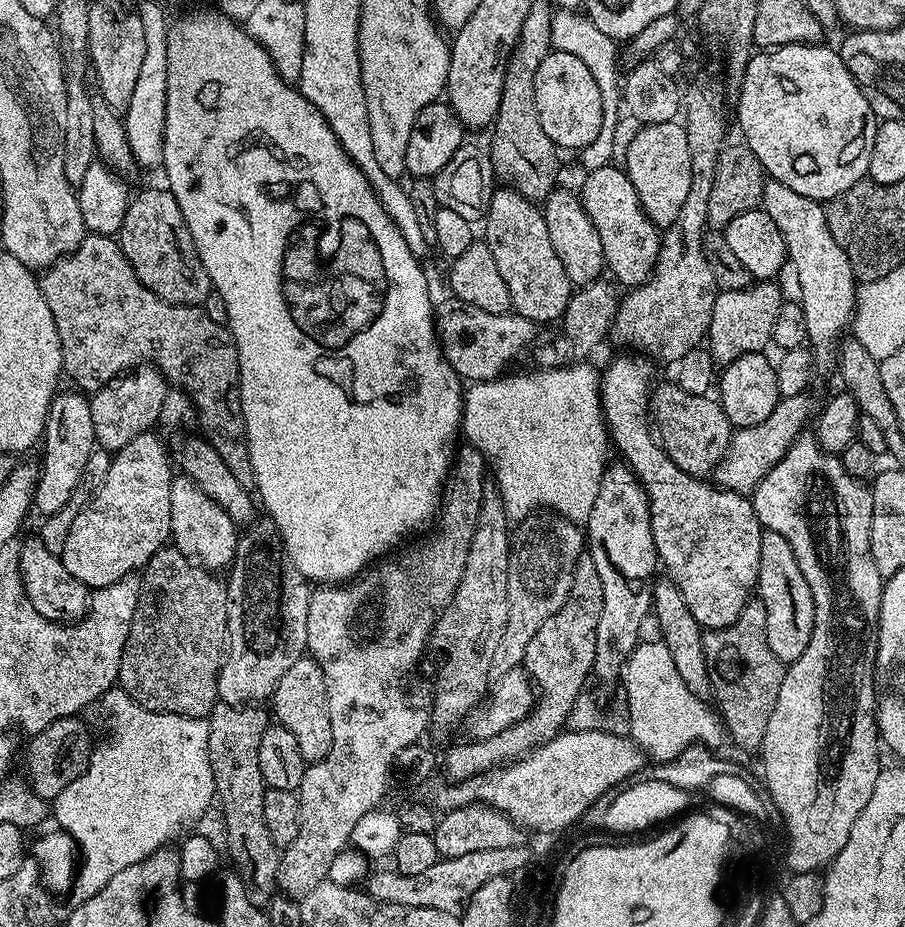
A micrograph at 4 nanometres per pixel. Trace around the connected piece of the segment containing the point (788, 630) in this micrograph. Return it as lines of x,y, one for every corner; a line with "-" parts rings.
762,531
756,588
758,599
766,606
766,642
770,642
770,650
778,654
784,665
793,664
802,658
802,650
810,646
810,634
814,630
814,598
810,586
806,586
806,578
802,578
802,570
798,570
798,558
794,558
794,550
790,550
790,542
786,542
782,534

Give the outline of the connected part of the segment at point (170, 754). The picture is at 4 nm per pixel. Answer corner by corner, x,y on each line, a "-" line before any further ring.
119,686
112,687
112,689
109,690
105,696
100,697
98,701
98,709
99,708
101,714
104,715
106,724
108,726
108,737
106,737
105,740
102,741
101,744
97,746
97,748
95,745
95,747
91,749
90,755
87,757
86,760
86,767
84,769
84,772
78,778
74,778
74,782
70,782
70,786
66,786
65,788
63,788
62,791
58,793
54,801
54,816
56,812
56,820
58,823
60,823
57,825
59,825
59,827
63,829
63,831
69,832
71,834
72,841
74,841
78,849
78,856
80,859
78,864
78,871
72,881
72,886
70,889
70,897
72,896
71,903
73,905
85,904
87,900
89,900
90,898
94,898
94,894
98,894
99,892
101,892
102,889
104,889
104,887
106,886
106,884
110,882
110,880
114,878
116,874
122,874
122,870
126,870
128,866
134,866
138,862
142,862
146,858
150,858
152,855
154,855
155,852
160,851
161,848
171,845
173,843
171,840
174,839
176,835
178,835
177,837
179,837
181,833
183,833
185,830
188,830
188,829
183,830
183,828
188,828
191,826
191,824
196,824
199,822
200,819
203,818
204,811
206,811
207,808
211,806
212,800
214,804
214,797
217,795
216,783
214,782
214,774
212,773
212,767
210,766
210,754
208,753
207,719
201,718
199,716
179,716
178,714
170,714
169,712
155,712
154,710
146,710
145,708
142,707
141,704
139,704
138,702
134,702
134,698
130,698
130,694
126,694
124,692
124,689

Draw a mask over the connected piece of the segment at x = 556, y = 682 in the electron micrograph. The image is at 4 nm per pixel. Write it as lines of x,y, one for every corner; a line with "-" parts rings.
581,558
576,561
574,570
574,582
572,583
572,594
567,602
546,622
542,622
542,630
530,638
530,646
526,646
524,663
522,665
528,673
533,685
538,689
538,695
532,709
514,726
502,730
502,734
494,734
494,738
486,738
468,744
456,744
448,752
448,757
442,760
444,768
448,771
449,781
459,782
468,780
472,776
480,776
484,772
489,772
492,768
502,768
505,764
512,764
515,760
521,760
523,756
535,748
541,748
546,742
550,742
555,736
559,736
565,731
569,723
569,716
575,702
585,691
584,683
588,676
593,675
592,667
596,661
596,631
598,630
598,618
602,618
602,578
598,578
598,569
590,558

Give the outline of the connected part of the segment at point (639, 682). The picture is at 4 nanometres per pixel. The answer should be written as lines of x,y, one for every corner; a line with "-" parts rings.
659,639
637,644
622,673
623,684
628,695
627,731
649,761
678,758
692,745
703,745
711,750
729,747
730,737
724,721
682,682
674,667
674,658
670,658
670,650
666,650

